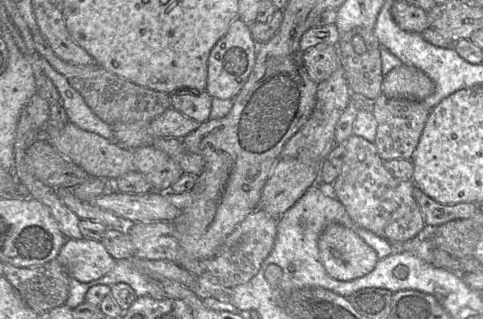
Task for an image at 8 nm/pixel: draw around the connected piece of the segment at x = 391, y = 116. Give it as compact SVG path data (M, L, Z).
M383 94L372 103L372 112L377 121L374 144L380 157L385 160L411 159L424 129L429 110L422 101L389 98Z

